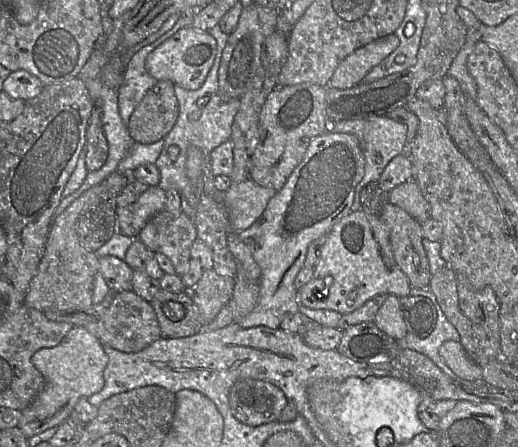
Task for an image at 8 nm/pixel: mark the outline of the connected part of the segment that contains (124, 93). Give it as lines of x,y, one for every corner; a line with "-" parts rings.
178,19
176,24
157,40
137,51
127,64
124,81
118,89
118,106
121,119
127,126
128,121
137,105
146,93
158,82
145,69
147,56
165,40
170,38
180,29
192,25
192,20

